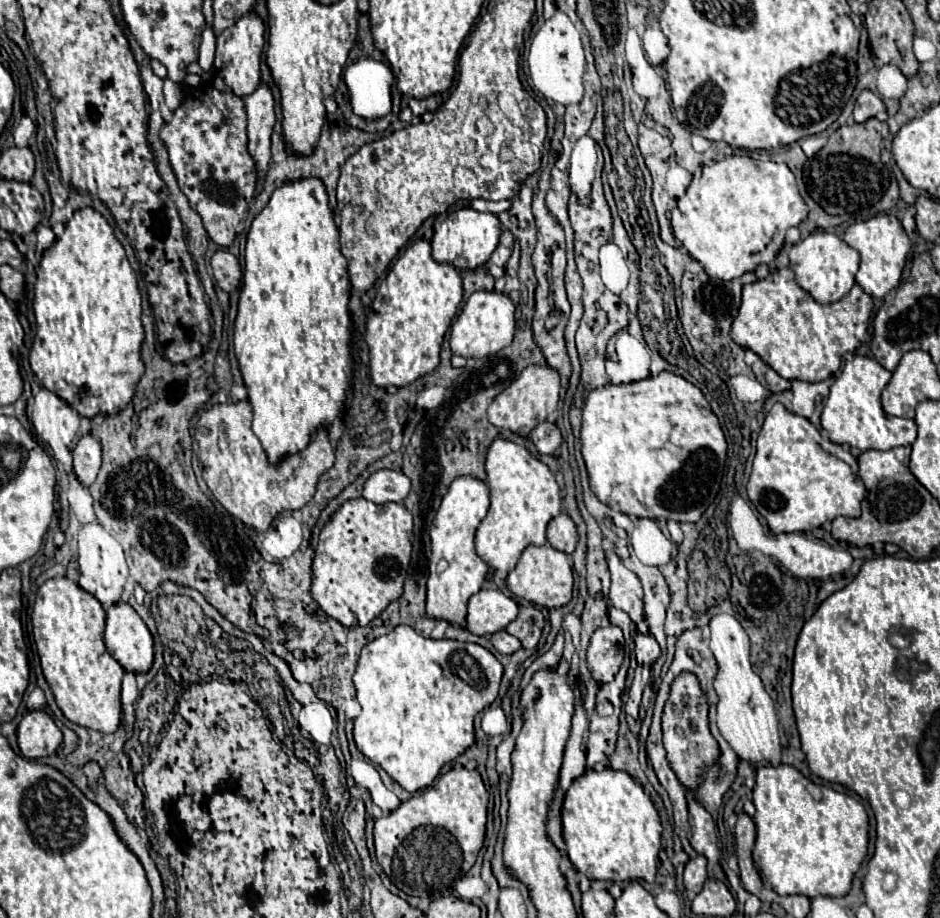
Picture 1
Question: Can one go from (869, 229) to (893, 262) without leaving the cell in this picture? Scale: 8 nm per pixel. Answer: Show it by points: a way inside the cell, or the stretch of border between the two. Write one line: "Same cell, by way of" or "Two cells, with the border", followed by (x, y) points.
Same cell, by way of (877, 246)

